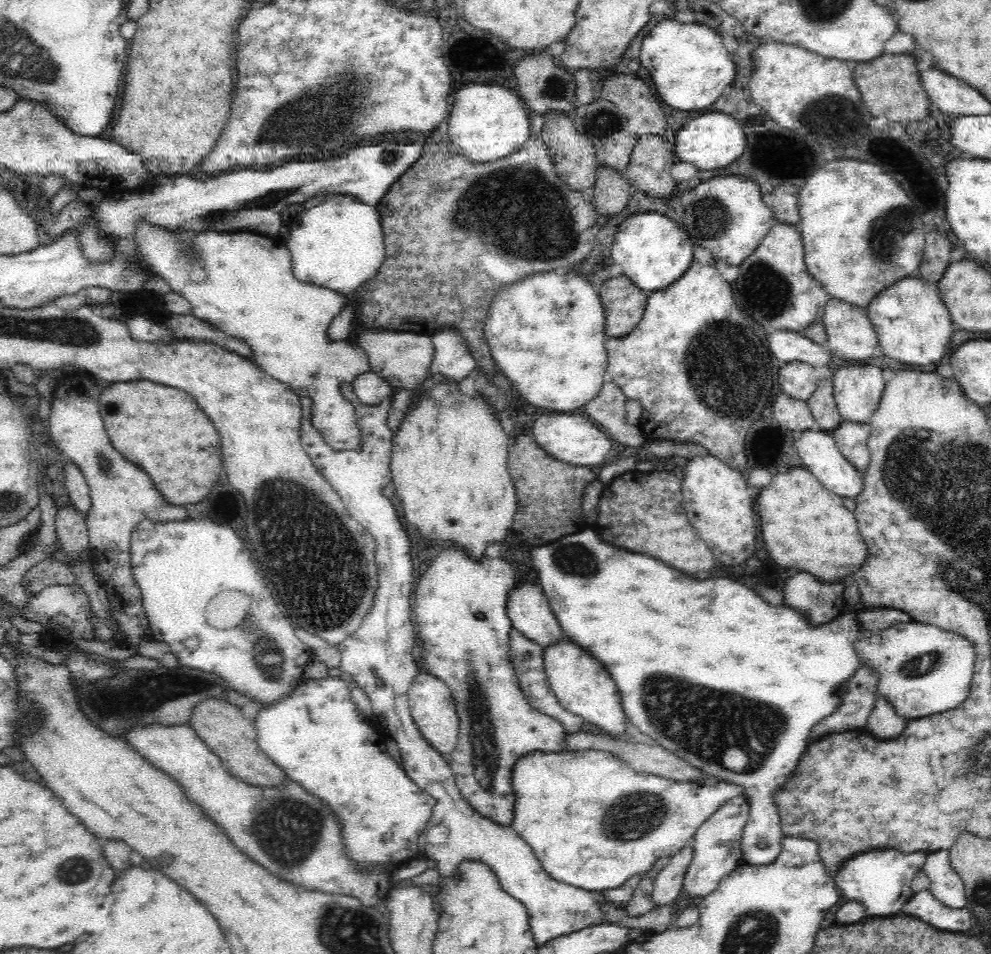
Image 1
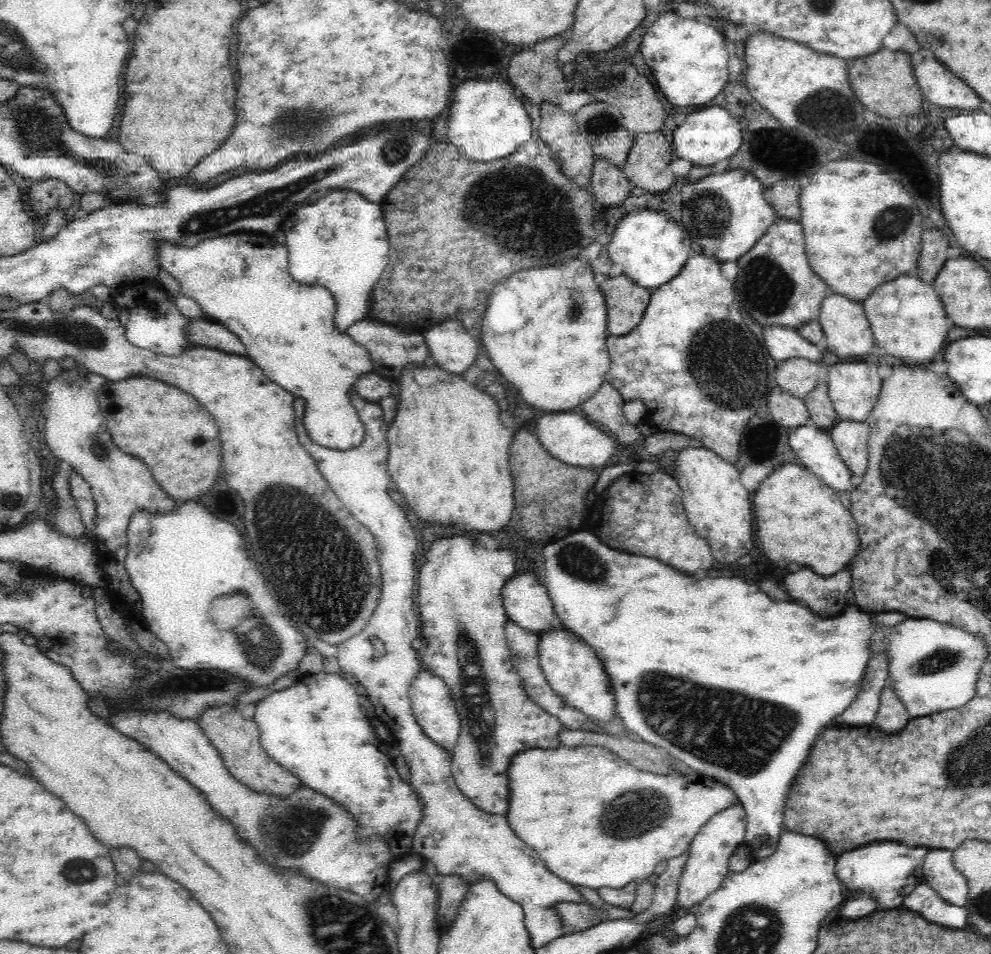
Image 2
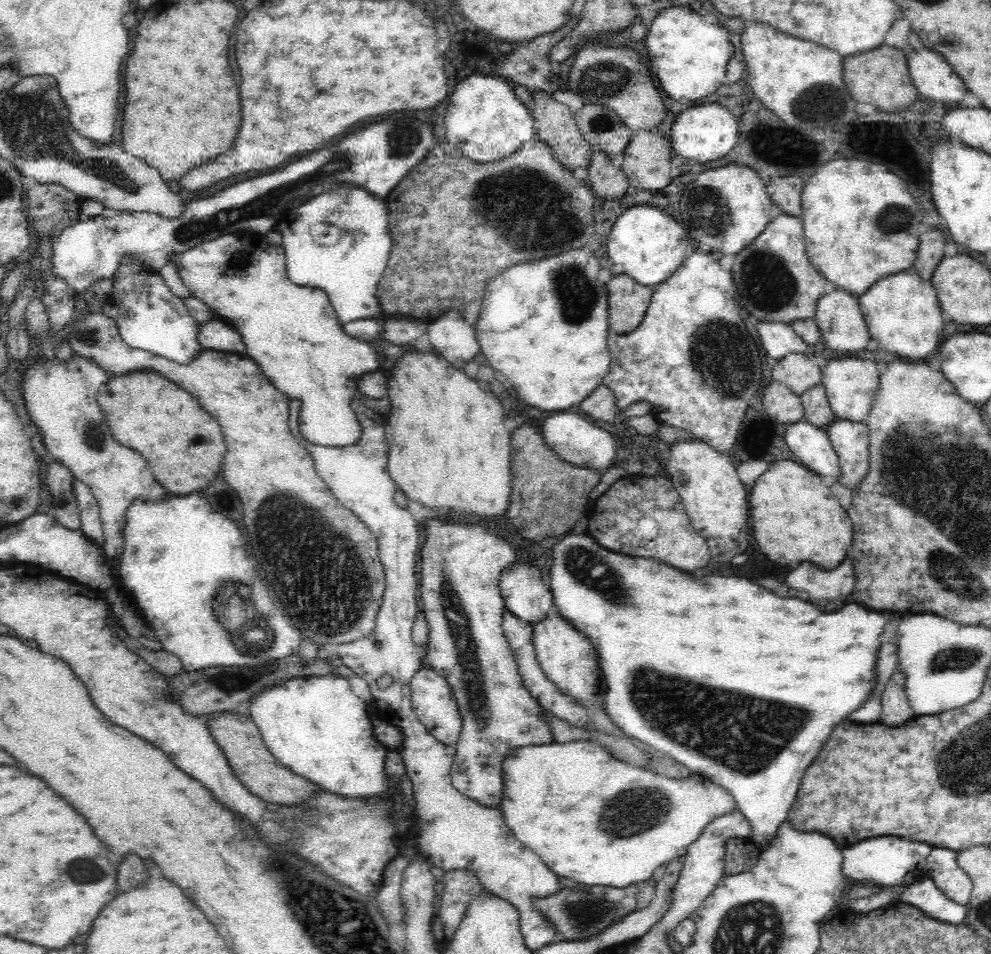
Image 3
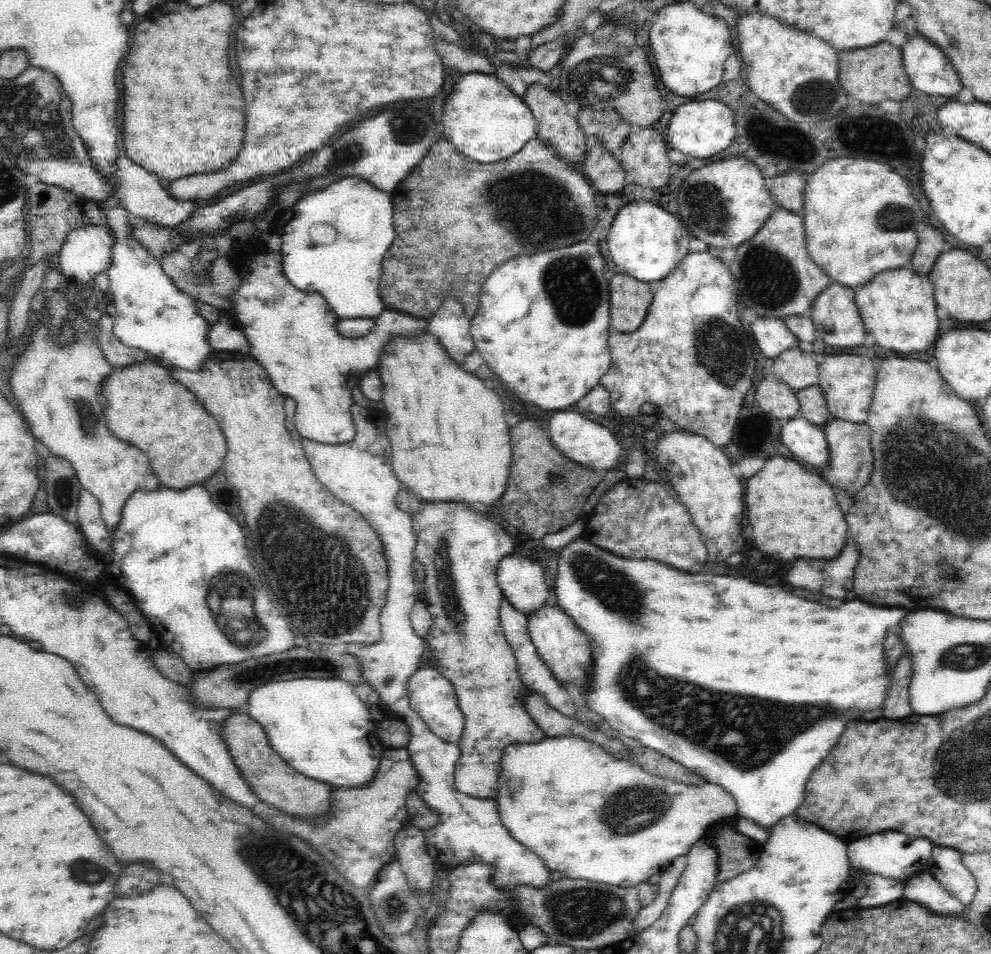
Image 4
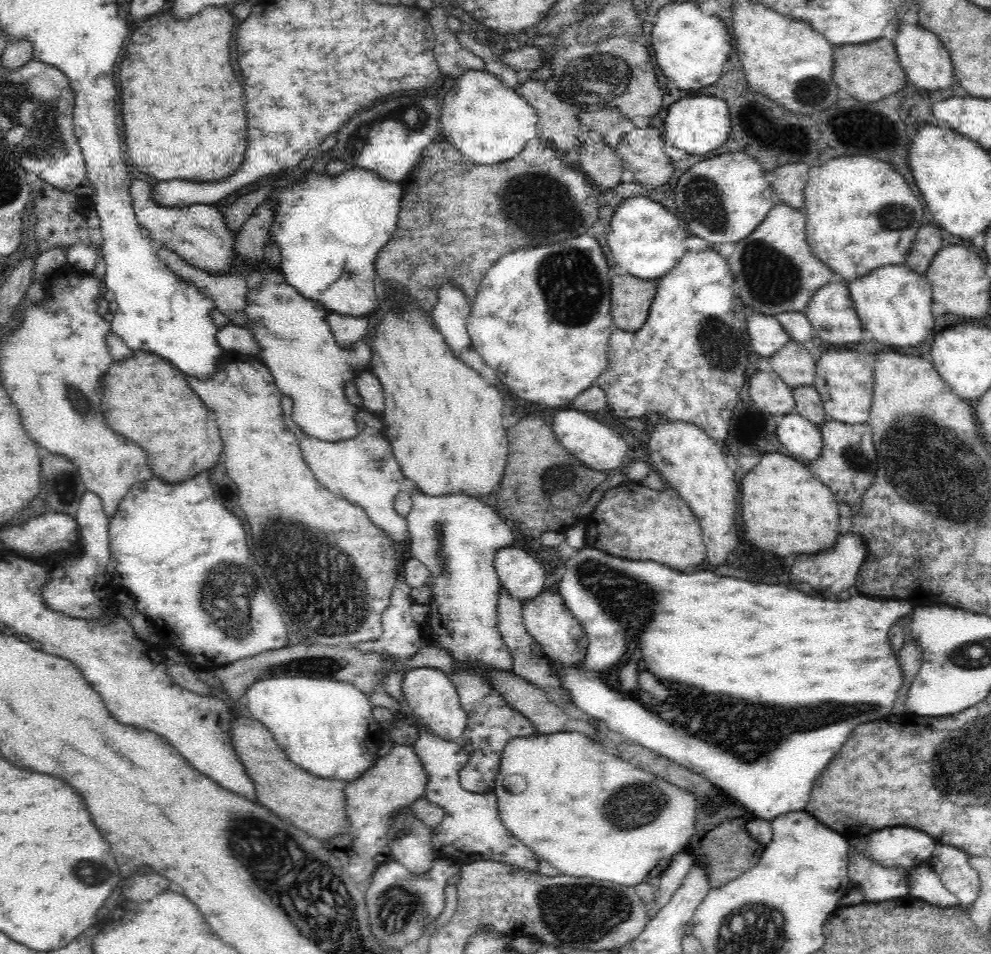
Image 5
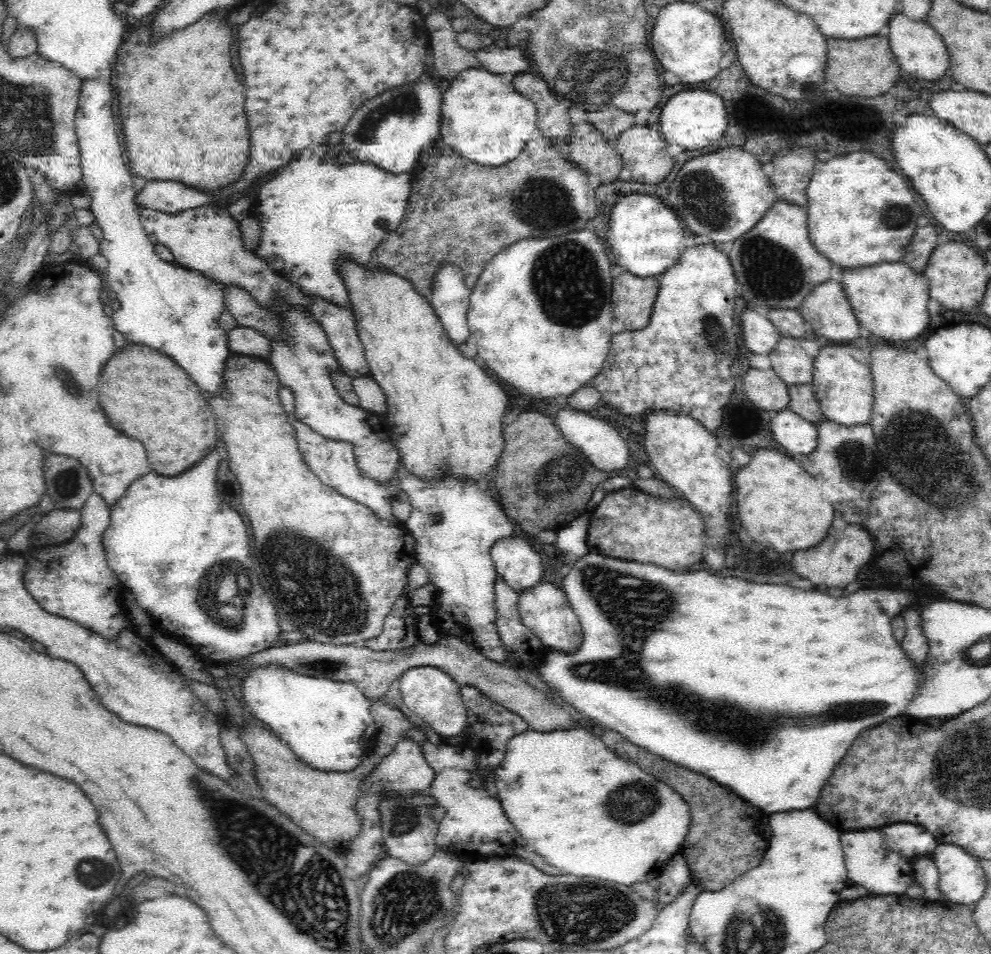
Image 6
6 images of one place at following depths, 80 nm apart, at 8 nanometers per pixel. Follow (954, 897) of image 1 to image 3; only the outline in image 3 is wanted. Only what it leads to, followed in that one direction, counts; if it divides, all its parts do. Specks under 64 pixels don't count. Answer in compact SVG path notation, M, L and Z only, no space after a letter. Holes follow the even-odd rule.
M933 847L925 860L925 873L953 902L967 906L973 882L957 863L957 852L949 848Z

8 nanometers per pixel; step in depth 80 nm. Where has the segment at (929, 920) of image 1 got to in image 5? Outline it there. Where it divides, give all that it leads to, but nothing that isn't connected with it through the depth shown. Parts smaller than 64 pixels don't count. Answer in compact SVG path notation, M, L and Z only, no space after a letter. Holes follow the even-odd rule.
M929 863L920 864L910 870L908 880L909 894L912 897L936 906L958 905L956 896L944 888L938 874L929 866Z

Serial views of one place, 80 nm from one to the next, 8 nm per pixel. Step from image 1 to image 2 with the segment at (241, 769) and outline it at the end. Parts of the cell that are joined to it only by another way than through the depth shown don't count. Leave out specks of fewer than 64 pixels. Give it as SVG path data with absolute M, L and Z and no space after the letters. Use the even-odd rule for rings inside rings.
M217 705L205 709L196 718L204 735L210 740L210 744L220 754L226 769L243 785L255 790L257 793L265 793L275 797L289 797L297 789L304 787L297 776L280 767L280 764L268 757L260 742L260 734L257 724L253 719L242 717L240 711L231 705Z

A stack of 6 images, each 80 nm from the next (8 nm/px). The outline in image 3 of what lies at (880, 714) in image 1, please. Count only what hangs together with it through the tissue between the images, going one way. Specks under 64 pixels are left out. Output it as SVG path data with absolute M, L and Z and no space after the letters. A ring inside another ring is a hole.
M897 668L882 691L880 723L900 726L915 715L904 694L904 672Z

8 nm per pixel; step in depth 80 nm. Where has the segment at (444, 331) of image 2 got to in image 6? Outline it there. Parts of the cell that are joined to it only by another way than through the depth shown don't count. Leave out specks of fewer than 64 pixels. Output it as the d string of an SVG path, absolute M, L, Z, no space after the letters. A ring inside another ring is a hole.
M444 263L435 273L431 284L431 298L428 300L452 344L460 346L471 333L467 326L467 310L471 291L466 287L464 274L451 263Z

